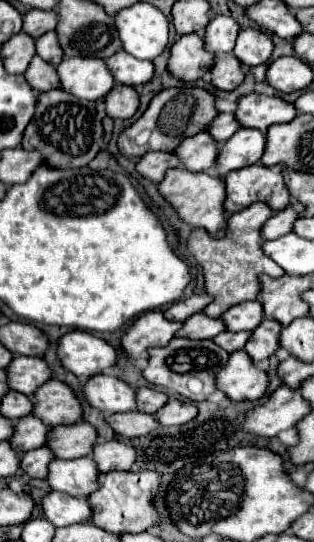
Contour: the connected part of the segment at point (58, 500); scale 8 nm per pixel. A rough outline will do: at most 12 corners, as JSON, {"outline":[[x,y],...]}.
{"outline":[[49,492],[41,508],[53,526],[91,518],[85,498]]}

